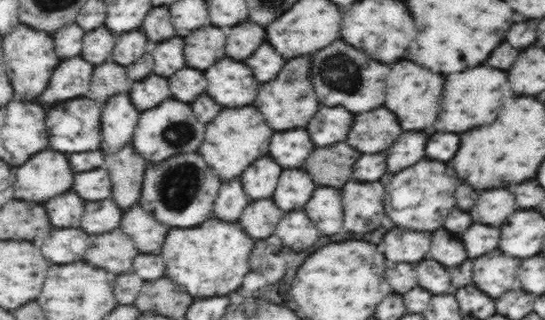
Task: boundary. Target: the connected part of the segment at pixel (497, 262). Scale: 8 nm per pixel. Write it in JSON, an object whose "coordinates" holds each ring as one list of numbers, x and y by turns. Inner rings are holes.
{"coordinates":[[494,250,482,258,476,258,472,264,474,264,474,284,490,298,498,298,506,290,514,288,516,270,520,266,518,258,510,258]]}

